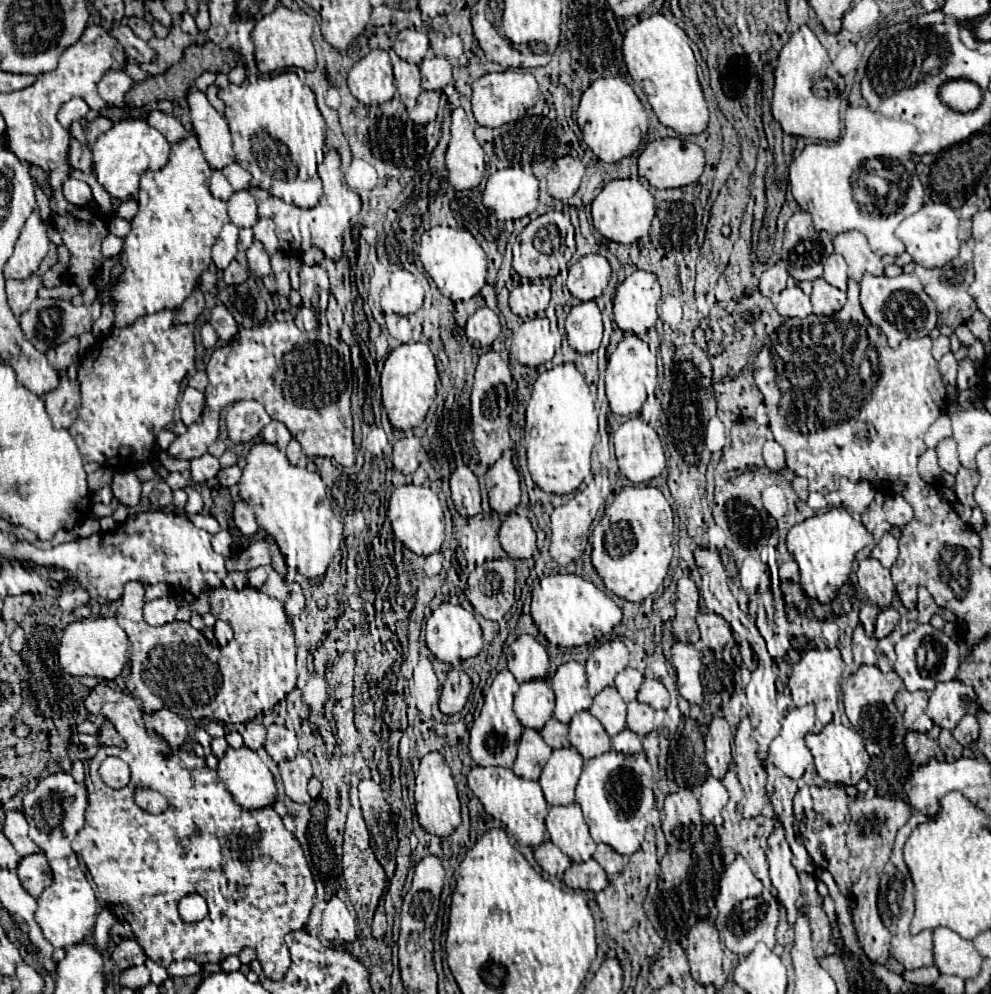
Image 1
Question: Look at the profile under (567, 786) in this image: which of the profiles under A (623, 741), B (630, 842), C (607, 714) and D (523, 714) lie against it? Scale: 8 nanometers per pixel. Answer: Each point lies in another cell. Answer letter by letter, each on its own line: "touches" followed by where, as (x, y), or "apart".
A: apart
B: touches (577, 780)
C: apart
D: apart

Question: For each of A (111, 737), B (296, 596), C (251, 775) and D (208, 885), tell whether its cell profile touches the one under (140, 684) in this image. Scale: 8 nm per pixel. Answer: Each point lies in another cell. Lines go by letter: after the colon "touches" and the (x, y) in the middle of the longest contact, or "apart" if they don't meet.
A: apart
B: touches (284, 610)
C: apart
D: touches (136, 699)

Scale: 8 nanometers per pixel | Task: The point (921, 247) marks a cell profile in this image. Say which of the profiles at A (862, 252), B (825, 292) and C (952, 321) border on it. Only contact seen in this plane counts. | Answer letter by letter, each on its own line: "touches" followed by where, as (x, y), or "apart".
A: apart
B: apart
C: touches (939, 266)

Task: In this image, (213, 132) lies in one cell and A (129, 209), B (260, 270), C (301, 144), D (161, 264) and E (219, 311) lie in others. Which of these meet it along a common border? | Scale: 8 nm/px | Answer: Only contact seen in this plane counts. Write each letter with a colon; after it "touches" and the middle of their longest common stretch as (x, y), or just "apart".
A: apart
B: apart
C: touches (231, 136)
D: touches (202, 150)
E: apart

